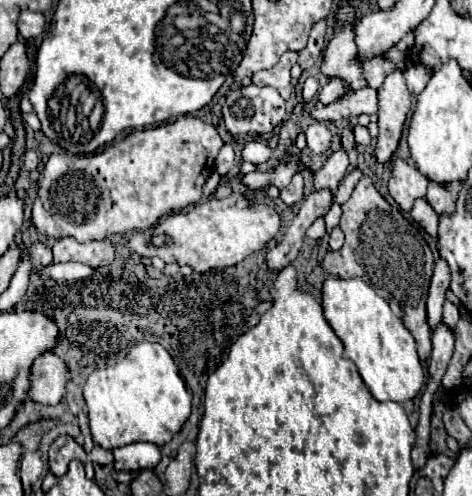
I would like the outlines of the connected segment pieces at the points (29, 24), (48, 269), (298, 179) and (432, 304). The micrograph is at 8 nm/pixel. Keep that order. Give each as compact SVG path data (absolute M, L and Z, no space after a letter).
M23 10L21 16L19 16L19 20L17 20L17 28L19 28L19 34L23 38L35 38L45 28L45 16L41 12Z
M65 262L65 264L49 264L45 268L39 270L41 276L45 278L53 278L53 280L85 280L85 278L93 278L97 274L95 268L85 266L85 264L77 264L77 262Z
M295 174L289 182L287 188L281 190L281 200L287 204L287 206L293 206L297 204L299 200L303 198L303 176L301 174Z
M439 258L435 262L435 272L429 286L429 298L427 298L427 322L431 328L435 328L441 322L441 306L445 302L445 292L451 284L451 268L447 268L447 262Z

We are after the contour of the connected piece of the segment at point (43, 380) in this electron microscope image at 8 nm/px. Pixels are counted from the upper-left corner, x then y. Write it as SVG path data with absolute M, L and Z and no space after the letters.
M45 352L31 364L31 388L27 396L37 404L59 404L65 394L67 366L53 352Z

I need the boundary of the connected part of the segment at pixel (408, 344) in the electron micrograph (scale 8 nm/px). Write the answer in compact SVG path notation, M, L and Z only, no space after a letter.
M327 278L323 284L323 314L345 346L343 356L355 362L367 390L375 400L393 400L403 404L421 392L425 372L417 356L415 338L369 284L361 278Z

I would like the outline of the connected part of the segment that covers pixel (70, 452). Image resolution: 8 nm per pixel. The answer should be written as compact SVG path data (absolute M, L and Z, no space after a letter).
M59 436L49 448L49 468L51 472L61 478L67 472L67 466L75 458L83 458L83 448L71 436Z

